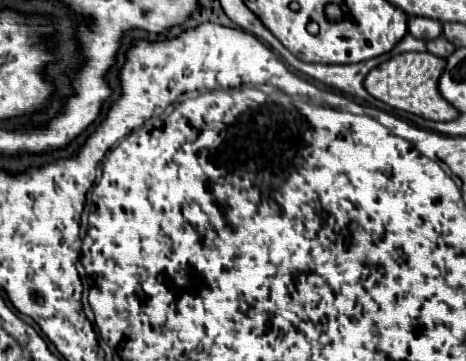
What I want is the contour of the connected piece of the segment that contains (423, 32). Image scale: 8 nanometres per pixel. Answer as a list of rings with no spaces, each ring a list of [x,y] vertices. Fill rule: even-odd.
[[[409,18],[407,28],[411,36],[425,40],[425,42],[441,36],[441,22],[435,22],[433,18]]]

